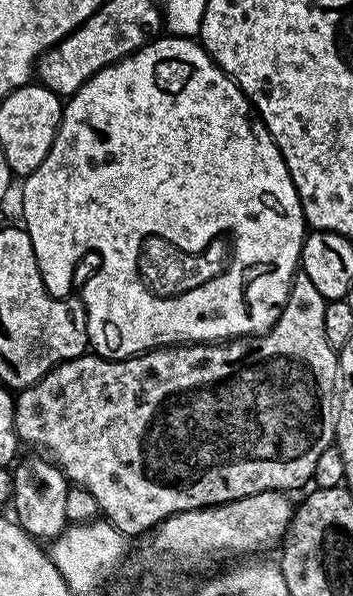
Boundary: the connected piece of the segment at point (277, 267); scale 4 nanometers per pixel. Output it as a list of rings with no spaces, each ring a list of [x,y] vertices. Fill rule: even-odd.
[[[157,36],[156,40],[136,49],[129,57],[115,61],[113,65],[108,65],[85,81],[77,93],[67,98],[56,138],[46,159],[42,159],[38,171],[23,178],[22,185],[22,227],[30,235],[30,243],[34,243],[38,271],[51,297],[67,298],[71,294],[68,292],[72,289],[76,264],[87,253],[97,253],[100,256],[100,270],[85,279],[84,297],[82,296],[84,311],[88,315],[88,343],[91,352],[97,357],[107,357],[110,361],[125,361],[137,353],[147,353],[149,349],[162,349],[185,343],[215,343],[264,333],[276,322],[290,295],[292,276],[298,272],[300,252],[306,236],[304,212],[300,206],[298,191],[290,179],[284,156],[268,134],[268,128],[254,120],[254,110],[248,96],[232,82],[232,78],[216,66],[203,45],[193,38]]]

